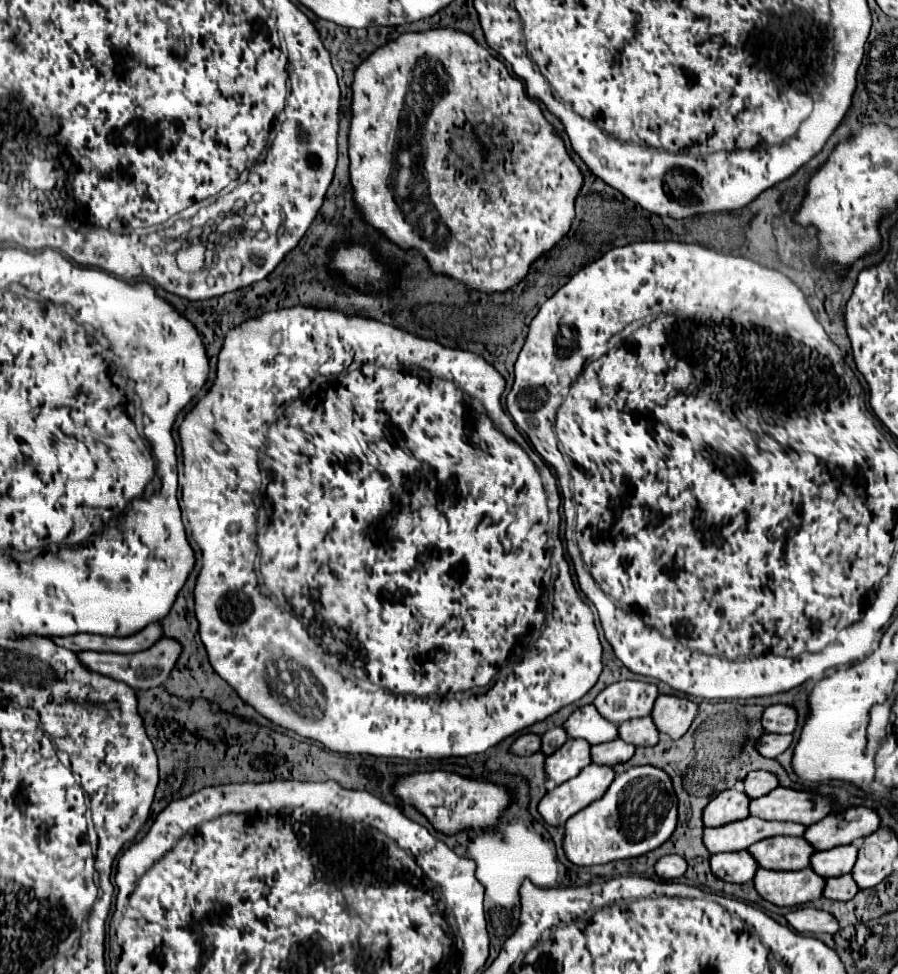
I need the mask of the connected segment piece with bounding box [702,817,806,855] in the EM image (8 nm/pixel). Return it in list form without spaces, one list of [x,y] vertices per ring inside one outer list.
[[[746,817],[742,821],[734,821],[716,829],[704,829],[704,845],[706,849],[714,853],[726,853],[726,851],[744,851],[752,843],[762,841],[766,837],[776,835],[796,835],[800,837],[804,833],[804,825],[798,823],[784,823],[784,821],[766,821],[758,817]]]

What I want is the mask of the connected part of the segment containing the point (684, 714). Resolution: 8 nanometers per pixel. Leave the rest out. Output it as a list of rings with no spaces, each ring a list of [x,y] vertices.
[[[660,695],[658,701],[654,701],[650,717],[660,733],[670,735],[672,739],[680,739],[692,725],[696,713],[698,705],[690,699],[676,695]]]

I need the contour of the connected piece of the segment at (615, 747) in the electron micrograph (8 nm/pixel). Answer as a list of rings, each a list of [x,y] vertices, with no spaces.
[[[614,739],[610,743],[600,743],[600,745],[592,745],[590,753],[592,753],[592,763],[598,765],[618,765],[618,763],[626,763],[632,755],[634,755],[634,745],[628,745],[620,739]]]

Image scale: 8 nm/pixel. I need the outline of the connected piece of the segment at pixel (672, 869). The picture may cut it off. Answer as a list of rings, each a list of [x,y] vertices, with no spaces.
[[[664,855],[656,861],[654,865],[654,871],[660,879],[666,879],[666,881],[672,881],[672,879],[680,879],[684,873],[686,873],[688,865],[686,861],[682,861],[682,857],[678,855]]]

